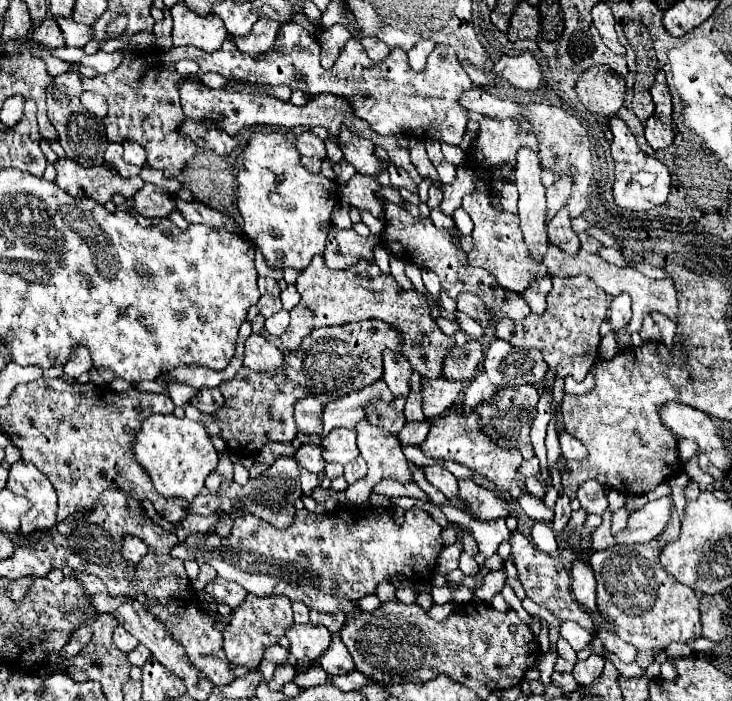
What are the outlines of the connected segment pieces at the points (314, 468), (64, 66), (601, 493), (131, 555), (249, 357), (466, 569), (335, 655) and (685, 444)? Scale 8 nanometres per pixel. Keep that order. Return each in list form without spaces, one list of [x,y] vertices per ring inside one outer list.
[[[312,443],[300,445],[300,449],[296,451],[294,459],[314,475],[324,471],[324,465],[326,465],[324,459],[322,459],[322,445],[312,445]]]
[[[48,51],[40,53],[38,57],[40,57],[40,59],[44,59],[44,63],[48,65],[48,73],[50,73],[52,77],[56,77],[56,75],[60,75],[60,73],[64,73],[64,71],[68,71],[68,69],[70,69],[70,63],[62,61],[62,59],[58,59],[58,57],[52,57]]]
[[[586,481],[578,487],[580,507],[588,514],[602,515],[608,509],[608,497],[598,481]]]
[[[128,535],[124,537],[124,545],[122,545],[122,557],[130,563],[140,563],[142,557],[148,553],[148,547],[144,545],[144,541],[140,541],[140,537]]]
[[[250,335],[246,341],[244,365],[252,371],[276,373],[284,363],[284,353],[262,335]]]
[[[462,553],[462,557],[460,557],[460,571],[462,571],[464,575],[476,575],[476,573],[480,571],[480,565],[474,561],[472,555]]]
[[[338,633],[332,635],[332,643],[318,657],[318,663],[328,675],[346,675],[346,673],[350,673],[354,669],[354,661],[352,661],[352,657],[350,657],[350,653],[348,653],[348,649],[342,643]]]
[[[680,439],[678,441],[678,455],[680,455],[680,459],[690,461],[694,457],[694,453],[698,453],[698,445],[694,441],[690,441],[690,439]]]

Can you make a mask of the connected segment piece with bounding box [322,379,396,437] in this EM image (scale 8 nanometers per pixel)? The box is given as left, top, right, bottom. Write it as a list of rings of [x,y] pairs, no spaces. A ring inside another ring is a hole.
[[[378,379],[374,385],[368,385],[360,391],[354,391],[350,395],[344,395],[342,399],[328,403],[324,413],[322,413],[322,423],[324,423],[324,433],[326,437],[334,427],[348,427],[356,429],[356,423],[366,419],[366,405],[372,401],[384,401],[392,403],[396,397],[388,389],[388,385],[382,385],[382,379]]]

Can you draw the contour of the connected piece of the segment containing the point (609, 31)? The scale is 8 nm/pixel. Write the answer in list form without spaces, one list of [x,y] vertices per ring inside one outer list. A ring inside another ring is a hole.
[[[596,3],[592,7],[592,23],[594,27],[600,31],[600,37],[602,37],[602,43],[612,49],[614,53],[624,53],[624,47],[620,45],[618,37],[616,37],[616,31],[614,31],[614,17],[612,17],[612,11],[608,9],[606,3]]]

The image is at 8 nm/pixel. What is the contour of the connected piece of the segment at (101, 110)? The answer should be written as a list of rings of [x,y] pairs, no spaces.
[[[84,91],[84,93],[80,95],[80,101],[82,101],[82,105],[88,107],[94,115],[98,115],[98,117],[106,117],[108,107],[106,107],[106,99],[104,99],[100,93]]]

